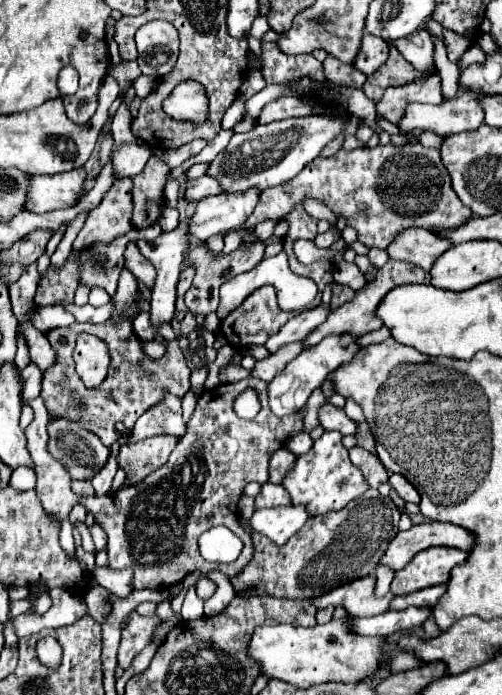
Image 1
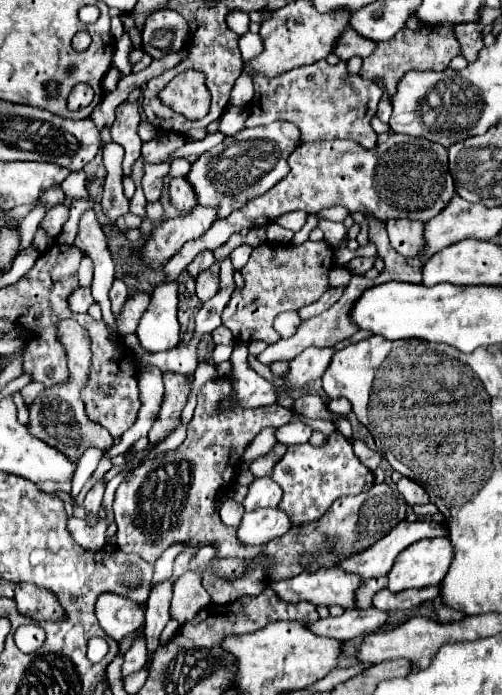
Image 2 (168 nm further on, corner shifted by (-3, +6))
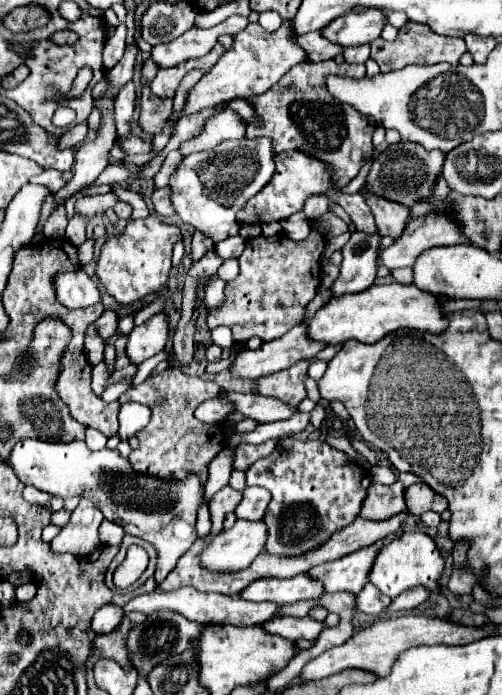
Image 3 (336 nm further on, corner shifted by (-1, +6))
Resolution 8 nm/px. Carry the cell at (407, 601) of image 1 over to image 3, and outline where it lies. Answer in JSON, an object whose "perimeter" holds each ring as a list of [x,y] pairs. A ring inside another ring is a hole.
{"perimeter":[[[367,583],[363,587],[363,591],[359,591],[355,595],[357,611],[371,613],[371,615],[381,615],[389,607],[389,603],[391,603],[391,599],[387,595],[381,595],[381,591],[377,591],[377,587],[373,587],[371,583]]]}

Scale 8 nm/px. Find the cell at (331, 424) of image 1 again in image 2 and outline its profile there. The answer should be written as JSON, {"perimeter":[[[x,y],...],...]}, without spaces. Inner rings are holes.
{"perimeter":[[[301,395],[299,399],[295,399],[295,409],[309,419],[327,419],[327,421],[335,421],[341,419],[343,415],[333,413],[319,395]]]}

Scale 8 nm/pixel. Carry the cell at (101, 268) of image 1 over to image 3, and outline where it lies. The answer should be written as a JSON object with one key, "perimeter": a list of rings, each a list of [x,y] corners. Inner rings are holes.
{"perimeter":[[[105,311],[97,321],[95,321],[95,329],[97,329],[97,335],[101,339],[107,339],[111,337],[115,331],[117,331],[117,315],[113,311]]]}

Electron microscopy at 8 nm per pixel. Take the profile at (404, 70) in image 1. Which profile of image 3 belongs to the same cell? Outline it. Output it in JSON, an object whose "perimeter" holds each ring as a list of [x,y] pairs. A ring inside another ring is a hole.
{"perimeter":[[[407,23],[405,27],[399,29],[399,35],[395,41],[383,41],[377,39],[373,41],[373,59],[377,61],[377,65],[381,67],[383,73],[387,71],[395,71],[401,69],[405,65],[435,65],[435,63],[451,63],[451,65],[459,65],[461,55],[465,53],[465,41],[463,39],[453,39],[453,37],[445,37],[445,35],[437,35],[435,31],[431,31],[427,25],[421,23]]]}

